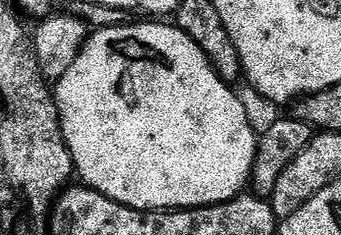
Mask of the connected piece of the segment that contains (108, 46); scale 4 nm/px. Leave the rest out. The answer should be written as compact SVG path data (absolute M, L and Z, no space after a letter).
M135 22L129 27L117 29L114 34L94 34L89 37L84 50L76 58L68 72L53 85L54 101L58 104L58 113L62 123L62 133L66 139L68 150L74 159L77 175L82 176L81 183L87 188L94 188L100 194L112 198L129 208L139 210L177 210L180 208L207 208L213 204L223 204L235 200L247 191L254 174L254 160L258 156L258 136L250 125L250 116L242 105L235 89L216 74L210 65L210 59L173 23Z

